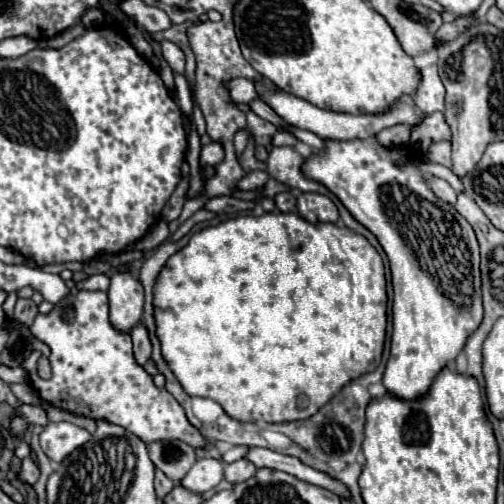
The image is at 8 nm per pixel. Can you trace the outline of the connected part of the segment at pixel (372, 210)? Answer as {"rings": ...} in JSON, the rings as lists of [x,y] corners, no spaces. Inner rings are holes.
{"rings":[[[376,136],[366,138],[366,140],[324,140],[326,148],[320,154],[312,154],[304,160],[302,164],[302,174],[310,180],[316,180],[320,184],[324,184],[334,196],[338,196],[338,200],[346,206],[346,210],[364,226],[368,228],[380,242],[380,246],[384,248],[388,262],[390,262],[390,272],[392,272],[392,290],[394,290],[394,298],[392,298],[392,350],[390,350],[390,360],[384,372],[384,386],[390,394],[396,394],[398,398],[420,398],[420,394],[426,394],[428,386],[432,384],[432,378],[436,378],[436,374],[450,362],[456,360],[458,352],[464,348],[468,336],[480,326],[482,322],[482,290],[480,290],[480,252],[478,252],[478,242],[474,236],[472,226],[456,212],[454,206],[450,206],[448,202],[440,200],[430,186],[424,180],[424,174],[420,172],[420,168],[416,164],[410,162],[410,156],[416,154],[416,150],[412,150],[412,146],[400,146],[400,148],[386,148],[382,146]],[[400,160],[406,160],[404,166],[400,166]]]}

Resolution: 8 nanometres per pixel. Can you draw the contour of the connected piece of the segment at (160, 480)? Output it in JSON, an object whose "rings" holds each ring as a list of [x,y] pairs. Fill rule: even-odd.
{"rings":[[[156,470],[156,480],[154,480],[154,488],[156,488],[156,496],[162,500],[170,490],[172,490],[174,482],[162,472],[162,470]]]}

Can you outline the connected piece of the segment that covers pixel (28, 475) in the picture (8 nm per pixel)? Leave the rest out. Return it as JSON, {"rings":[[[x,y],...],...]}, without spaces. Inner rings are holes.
{"rings":[[[24,458],[24,460],[22,460],[22,468],[20,468],[20,472],[18,472],[18,480],[32,486],[32,484],[38,480],[38,476],[40,476],[40,470],[38,470],[38,466],[32,462],[32,458]]]}

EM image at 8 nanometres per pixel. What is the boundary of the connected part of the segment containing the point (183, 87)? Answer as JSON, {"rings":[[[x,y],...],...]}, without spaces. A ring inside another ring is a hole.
{"rings":[[[174,74],[175,92],[178,100],[178,105],[187,119],[193,115],[193,102],[191,99],[188,83],[183,75]]]}

